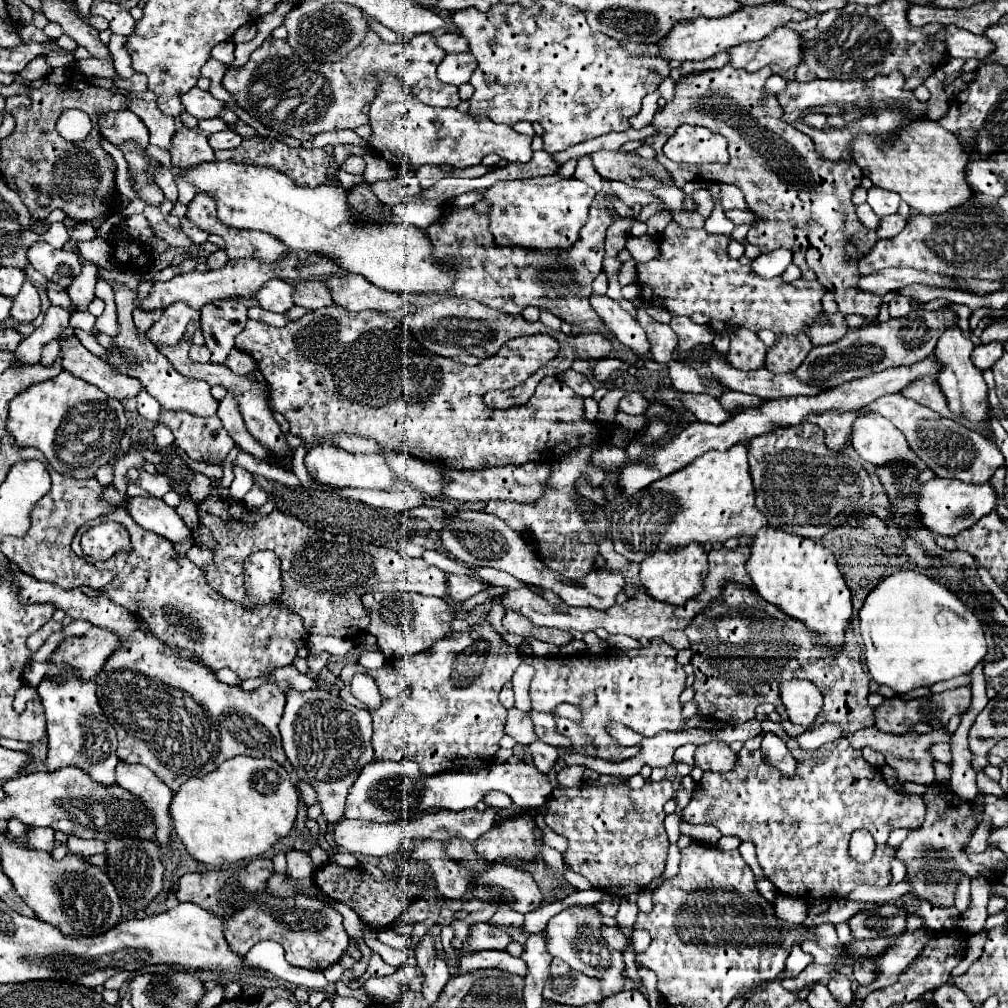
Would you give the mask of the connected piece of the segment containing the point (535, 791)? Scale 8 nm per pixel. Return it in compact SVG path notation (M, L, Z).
M374 761L366 765L352 785L346 799L346 819L364 819L374 823L390 823L396 821L398 815L406 815L406 811L426 811L430 807L464 811L474 809L478 801L484 799L490 791L502 791L512 797L516 807L542 807L552 795L550 777L540 773L532 763L492 763L488 767L480 767L474 771L446 771L432 777L420 777L418 765L414 761Z

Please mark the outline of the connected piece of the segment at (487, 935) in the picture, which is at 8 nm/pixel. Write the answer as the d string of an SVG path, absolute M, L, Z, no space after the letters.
M476 923L470 927L470 937L462 943L462 949L456 953L476 953L484 949L506 949L512 943L512 937L488 923Z

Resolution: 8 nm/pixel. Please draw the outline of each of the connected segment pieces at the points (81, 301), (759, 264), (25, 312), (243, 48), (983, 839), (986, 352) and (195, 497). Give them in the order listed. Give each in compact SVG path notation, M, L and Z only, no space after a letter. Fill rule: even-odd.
M84 261L82 273L72 281L68 289L68 295L72 303L78 305L78 311L88 311L88 305L94 299L94 285L96 285L96 267Z
M776 249L770 253L762 253L758 257L752 259L750 267L756 275L762 275L764 279L770 277L778 277L782 275L782 271L792 263L792 251L788 249Z
M24 283L22 291L14 297L14 305L10 309L10 317L18 323L30 323L40 315L40 297L38 289L32 283Z
M248 41L248 43L240 43L240 45L236 45L236 59L234 59L234 63L228 65L228 67L242 67L242 65L248 61L250 53L252 53L256 47L258 47L256 41Z
M980 823L978 829L972 833L968 845L966 845L966 853L974 855L974 853L984 853L988 847L988 837L990 837L990 829L988 823Z
M986 343L986 345L978 345L974 347L972 351L972 363L978 367L978 369L988 369L992 367L1000 357L1002 357L1004 349L1002 349L1002 343Z
M196 473L194 479L188 485L188 491L190 491L190 499L196 505L202 503L202 499L206 499L206 495L210 493L210 479L206 475L202 475L202 473Z

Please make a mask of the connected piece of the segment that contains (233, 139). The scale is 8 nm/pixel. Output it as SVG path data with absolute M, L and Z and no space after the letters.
M226 129L222 133L210 135L208 141L218 151L218 149L234 149L234 147L238 147L244 141L244 137L240 133L236 133L236 131L232 131L232 129Z

